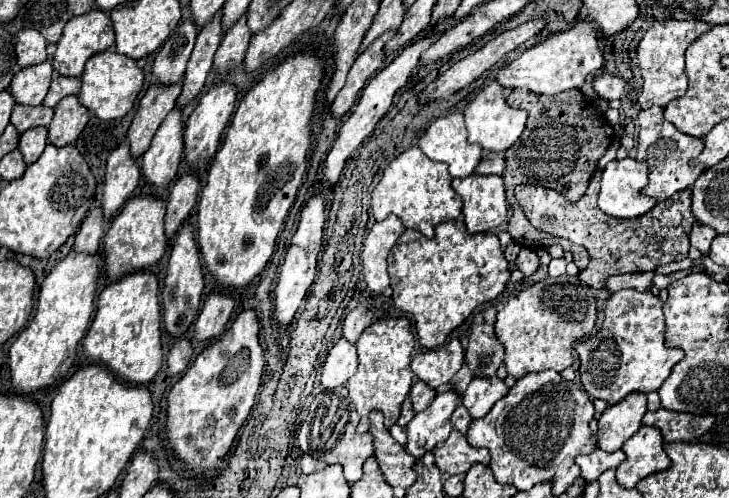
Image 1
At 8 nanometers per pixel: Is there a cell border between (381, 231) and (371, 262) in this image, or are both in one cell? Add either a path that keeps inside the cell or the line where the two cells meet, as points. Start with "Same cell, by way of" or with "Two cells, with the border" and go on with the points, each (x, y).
Same cell, by way of (374, 247)

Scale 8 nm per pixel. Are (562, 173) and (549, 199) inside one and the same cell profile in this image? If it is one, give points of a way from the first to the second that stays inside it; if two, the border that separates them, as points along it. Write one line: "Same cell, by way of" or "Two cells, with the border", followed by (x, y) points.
Two cells, with the border (526, 184), (540, 185), (559, 190), (566, 197), (566, 200), (568, 200), (568, 202), (571, 203), (579, 202), (581, 198)

